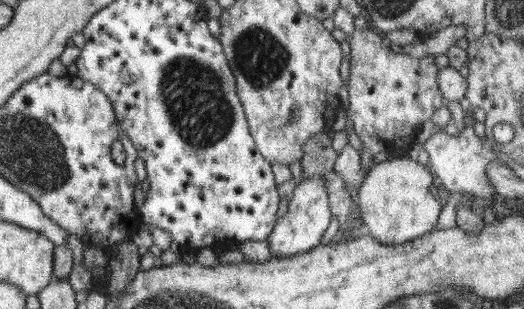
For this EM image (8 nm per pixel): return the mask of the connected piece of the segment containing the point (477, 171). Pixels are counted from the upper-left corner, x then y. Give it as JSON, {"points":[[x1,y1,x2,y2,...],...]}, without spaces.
{"points":[[468,126,467,128,462,129,458,136,448,135,444,131,444,128,442,128,442,131,434,133,434,135,427,139,423,146,429,153,429,162,431,164,430,168,434,172,433,174,441,179,441,183,443,183,442,186,451,194,455,194,456,192,468,192,470,197,475,200,478,198,488,198,488,196,494,196,494,194,496,194,496,190,491,188,491,182,489,182,489,178,487,178,487,174,485,174,486,168,492,160,498,162,499,165,505,164,502,163,498,154,496,155,493,153,489,146,485,146,485,144,482,143,482,140,477,137,477,134,475,134,473,126]]}

